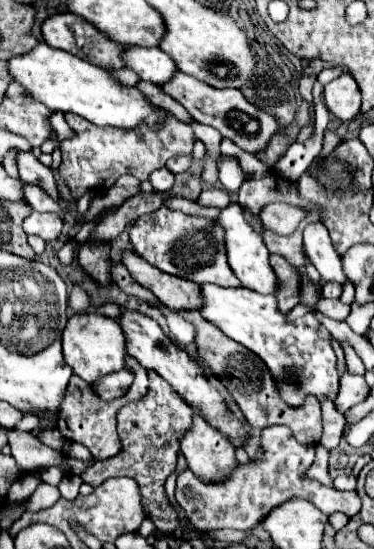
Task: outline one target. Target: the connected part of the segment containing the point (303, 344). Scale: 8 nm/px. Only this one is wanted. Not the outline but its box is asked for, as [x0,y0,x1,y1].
[200,284,338,406]

